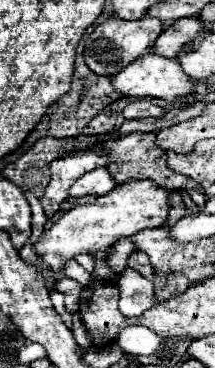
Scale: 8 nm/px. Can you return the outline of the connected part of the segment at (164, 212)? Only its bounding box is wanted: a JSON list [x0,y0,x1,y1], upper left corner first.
[36,179,168,293]

